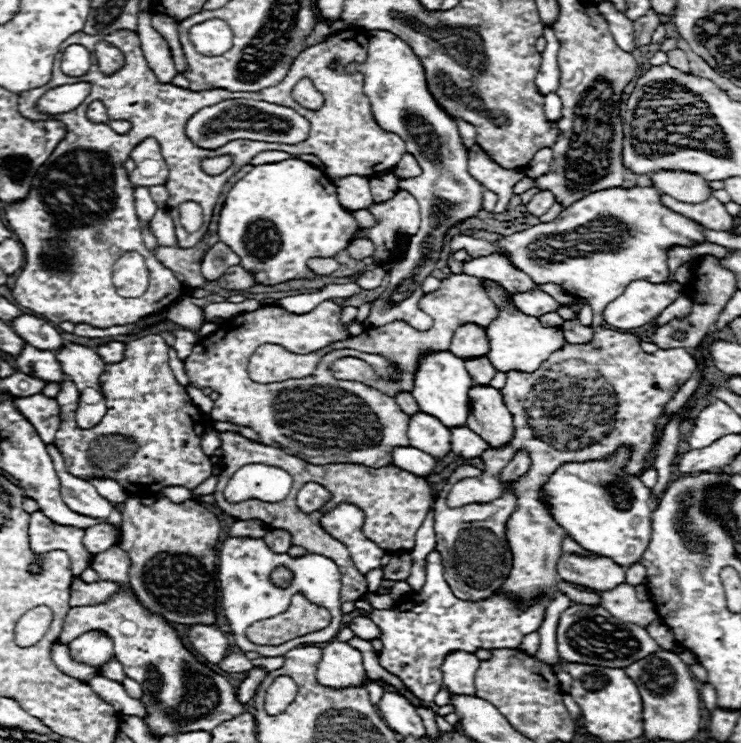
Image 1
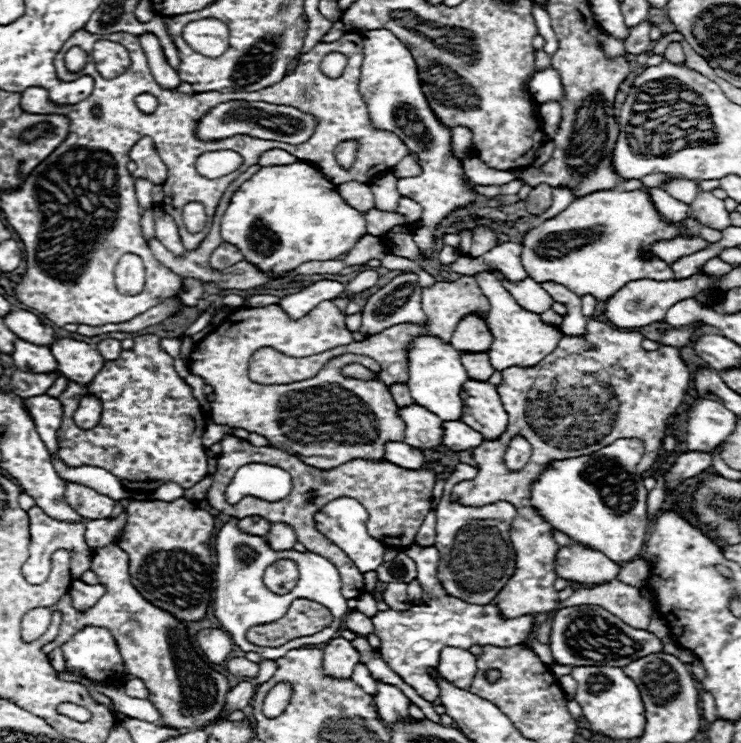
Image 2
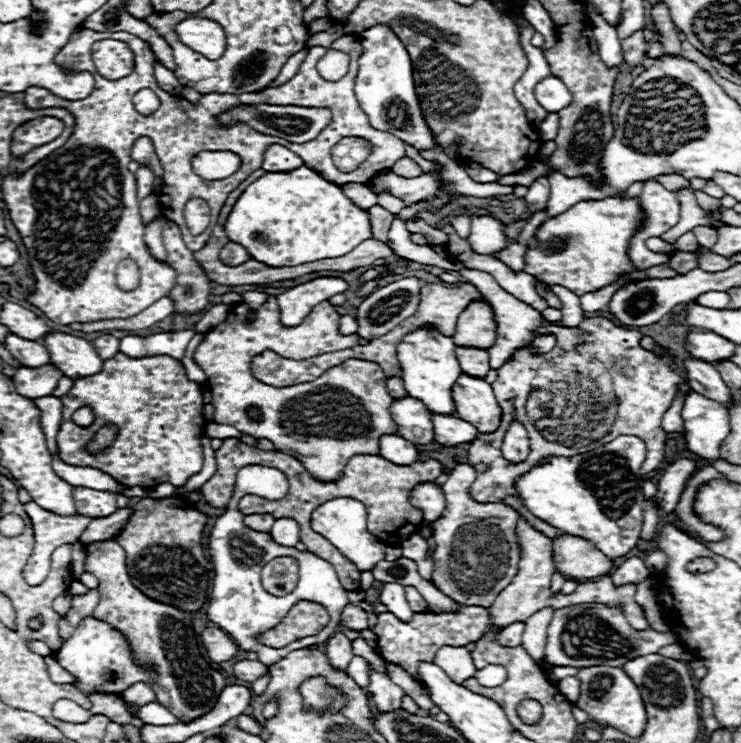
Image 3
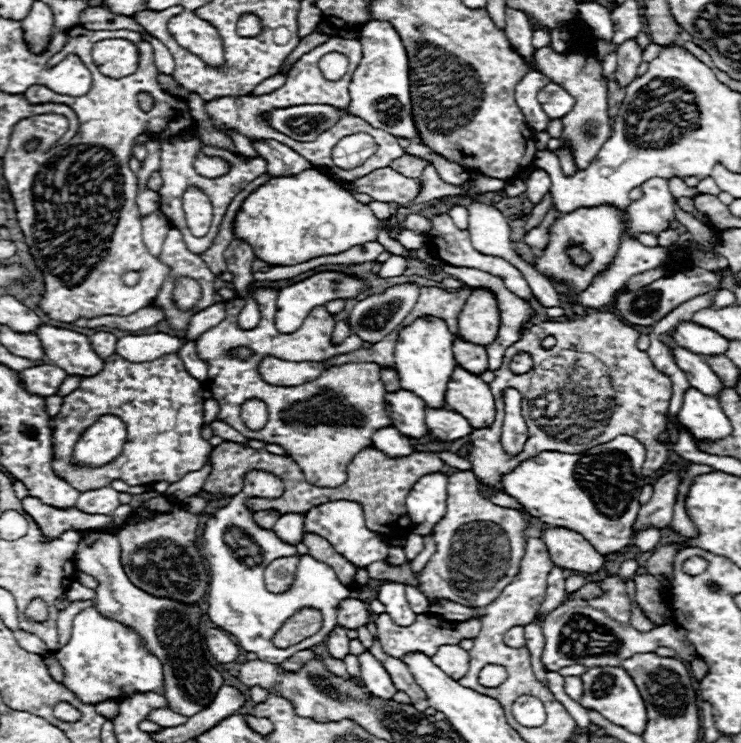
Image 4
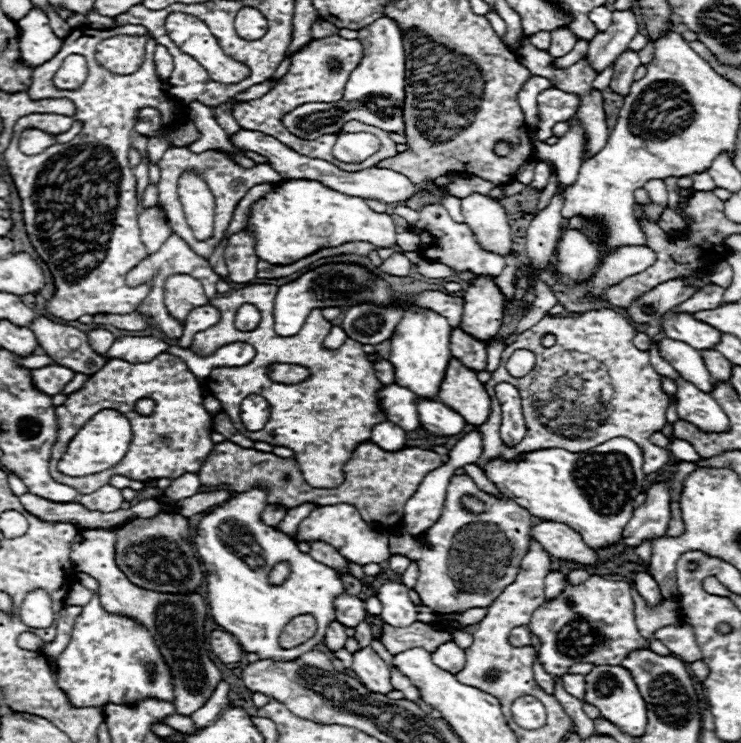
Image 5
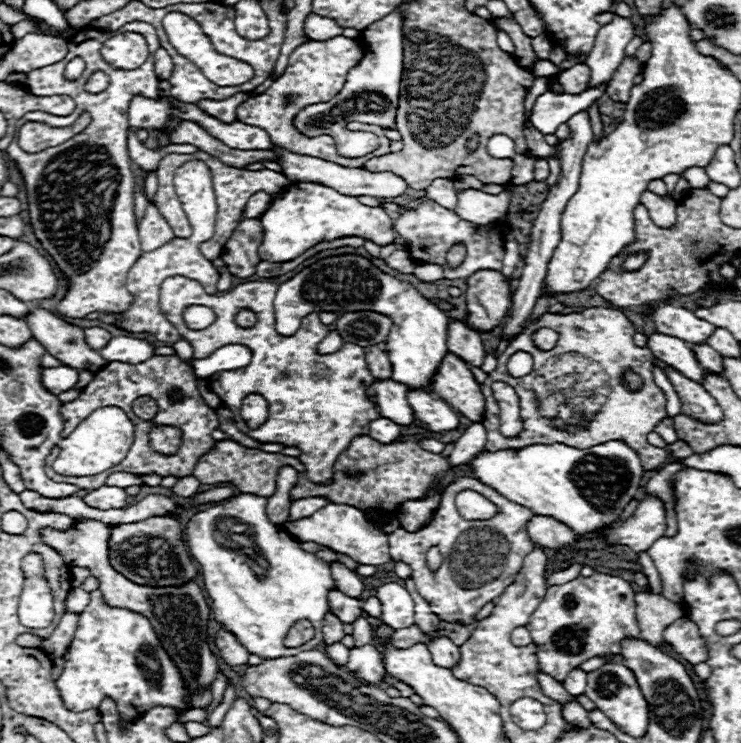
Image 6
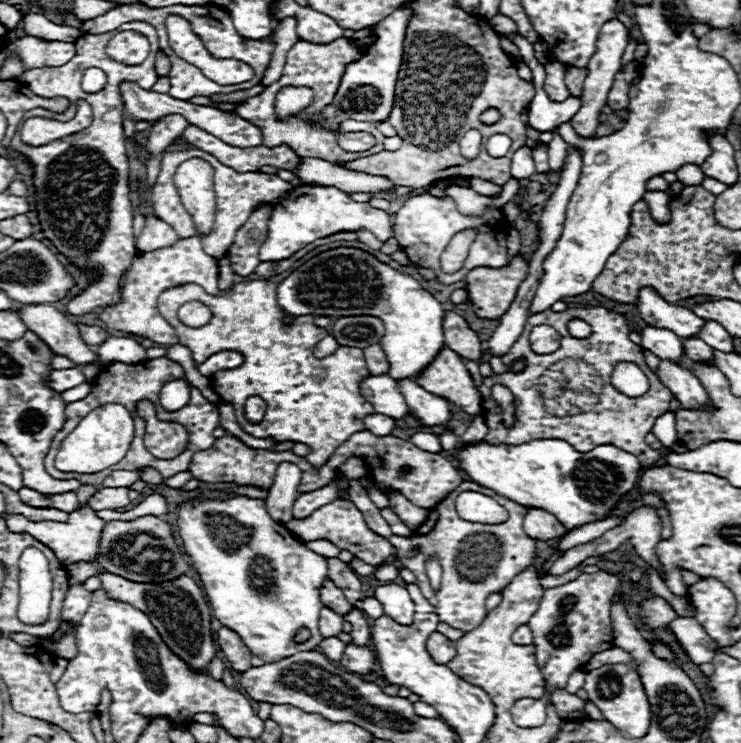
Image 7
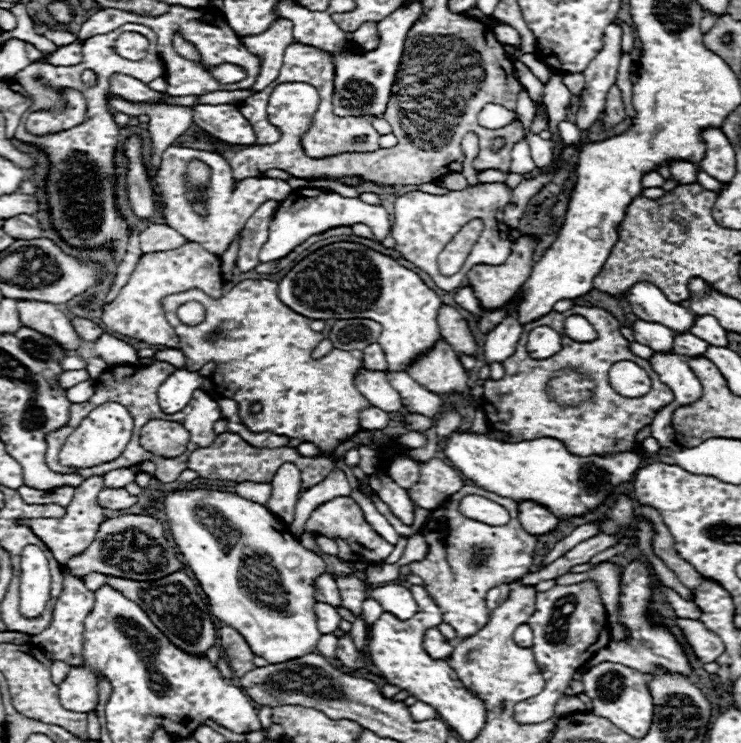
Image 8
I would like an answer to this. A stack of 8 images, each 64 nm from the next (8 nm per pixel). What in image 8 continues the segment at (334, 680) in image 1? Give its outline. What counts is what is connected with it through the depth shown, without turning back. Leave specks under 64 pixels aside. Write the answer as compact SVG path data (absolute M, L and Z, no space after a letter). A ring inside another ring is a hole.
M316 602L316 616L318 616L318 630L322 634L332 634L340 628L340 614L336 608L330 608L330 604Z

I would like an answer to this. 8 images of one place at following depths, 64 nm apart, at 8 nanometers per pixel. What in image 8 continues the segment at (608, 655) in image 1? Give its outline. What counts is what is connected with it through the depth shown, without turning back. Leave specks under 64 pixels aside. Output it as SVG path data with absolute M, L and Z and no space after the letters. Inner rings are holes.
M594 580L554 586L546 592L538 592L536 610L530 616L528 624L534 632L532 650L536 656L536 664L546 680L546 686L538 696L516 704L514 720L520 720L520 724L540 724L554 716L556 700L568 688L570 676L580 670L598 650L610 644L610 626L602 596ZM678 618L676 626L682 630L684 638L688 640L694 656L706 664L706 662L714 662L722 652L724 652L724 644L722 640L712 634L700 620L690 620L690 618Z

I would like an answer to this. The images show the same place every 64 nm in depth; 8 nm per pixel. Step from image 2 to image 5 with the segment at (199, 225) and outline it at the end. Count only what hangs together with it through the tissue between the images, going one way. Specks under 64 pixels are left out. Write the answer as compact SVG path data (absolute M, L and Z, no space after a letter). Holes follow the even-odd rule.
M184 174L180 178L178 194L194 238L210 238L214 228L214 196L210 194L206 182L196 174Z

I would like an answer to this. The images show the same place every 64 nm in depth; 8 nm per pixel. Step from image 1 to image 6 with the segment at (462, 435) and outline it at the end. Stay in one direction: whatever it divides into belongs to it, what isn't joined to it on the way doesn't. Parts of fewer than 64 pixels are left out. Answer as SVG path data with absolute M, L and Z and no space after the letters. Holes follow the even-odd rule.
M410 390L408 400L422 428L432 432L448 432L460 426L458 414L452 410L452 406L434 394L428 394L424 390Z

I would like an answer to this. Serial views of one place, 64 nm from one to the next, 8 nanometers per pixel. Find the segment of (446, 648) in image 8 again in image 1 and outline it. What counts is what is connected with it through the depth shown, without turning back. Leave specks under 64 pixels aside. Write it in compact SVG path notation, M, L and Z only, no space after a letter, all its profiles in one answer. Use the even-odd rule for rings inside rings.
M452 652L446 656L442 664L444 686L454 694L476 696L474 690L474 674L480 666L480 660L468 652Z

